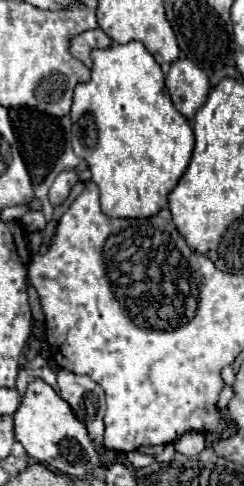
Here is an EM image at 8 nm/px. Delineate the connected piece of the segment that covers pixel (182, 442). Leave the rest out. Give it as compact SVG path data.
M186 432L174 442L174 448L184 456L196 456L204 450L204 436L198 432Z

